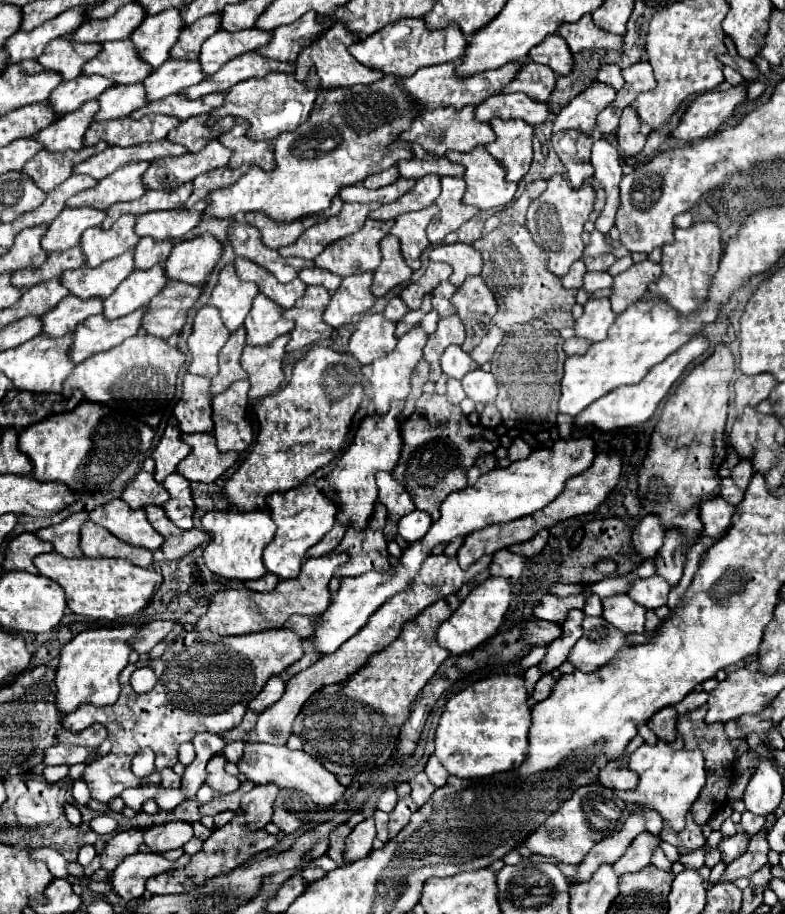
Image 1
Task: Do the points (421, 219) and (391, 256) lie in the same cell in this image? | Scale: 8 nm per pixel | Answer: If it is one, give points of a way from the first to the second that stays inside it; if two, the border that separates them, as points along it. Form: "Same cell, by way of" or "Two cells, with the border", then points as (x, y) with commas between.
Two cells, with the border (389, 235), (397, 236), (400, 239), (401, 251), (404, 255), (406, 264), (408, 264), (410, 268), (413, 268), (415, 270)

